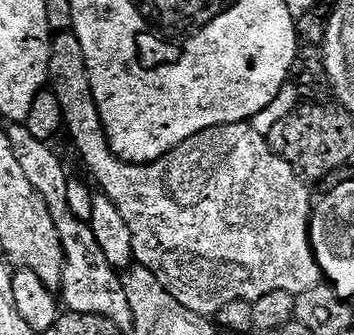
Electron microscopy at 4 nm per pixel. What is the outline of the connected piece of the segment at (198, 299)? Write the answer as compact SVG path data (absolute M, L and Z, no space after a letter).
M60 31L53 36L48 79L50 90L57 97L64 116L63 128L72 136L72 141L76 144L77 155L84 160L85 167L92 172L93 179L100 184L99 192L108 197L114 203L114 207L118 207L118 211L122 211L122 219L126 219L126 227L130 227L135 264L151 271L158 279L158 283L162 283L162 287L166 291L170 291L170 295L174 295L174 299L178 299L178 303L182 303L182 307L195 313L214 315L222 307L226 307L226 303L254 302L262 295L270 295L270 291L290 291L298 294L302 291L310 291L310 287L321 284L321 269L319 263L316 262L309 233L314 208L313 199L308 198L309 186L294 171L294 167L290 167L290 163L286 163L286 159L282 159L279 153L268 146L267 136L254 131L251 123L239 121L229 125L210 127L206 131L198 131L198 135L190 135L190 139L178 143L178 147L174 147L169 153L162 155L162 159L145 165L135 165L129 161L123 161L121 157L116 157L114 151L108 146L108 136L104 134L104 128L98 115L98 103L94 103L94 91L90 87L90 75L86 71L86 59L82 55L82 43L78 43L75 33Z

